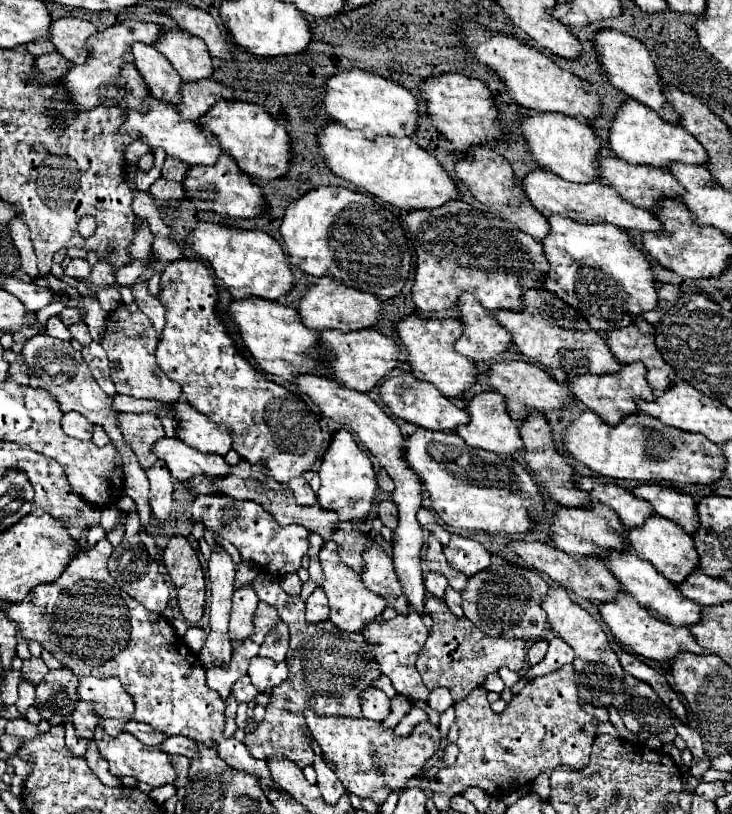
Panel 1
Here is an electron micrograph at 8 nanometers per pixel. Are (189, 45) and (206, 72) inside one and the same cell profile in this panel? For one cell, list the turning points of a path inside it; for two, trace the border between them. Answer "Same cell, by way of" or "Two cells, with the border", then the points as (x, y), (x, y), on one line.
Same cell, by way of (197, 66)

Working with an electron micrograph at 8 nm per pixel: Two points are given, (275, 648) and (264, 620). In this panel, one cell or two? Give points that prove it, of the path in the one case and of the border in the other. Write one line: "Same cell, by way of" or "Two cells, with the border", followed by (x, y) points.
Two cells, with the border (260, 645), (264, 643), (266, 634), (268, 634), (268, 632), (270, 632), (270, 630), (272, 630), (274, 626), (277, 626), (277, 623), (281, 619)

